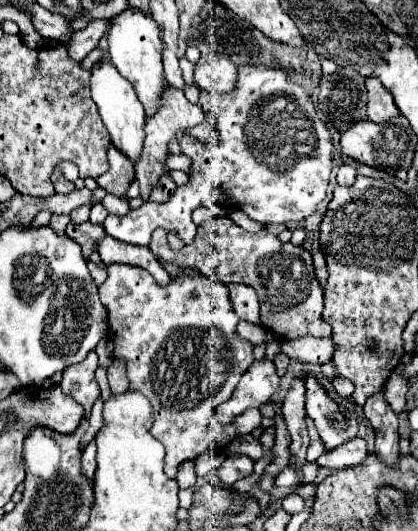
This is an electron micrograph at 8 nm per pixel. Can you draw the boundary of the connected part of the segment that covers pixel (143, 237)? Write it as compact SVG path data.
M238 66L238 84L232 94L213 95L200 91L199 106L204 112L212 112L218 120L218 145L203 145L195 141L195 137L183 135L179 139L182 153L192 158L192 172L186 186L178 186L172 200L168 204L146 202L140 208L128 212L128 216L108 216L104 220L104 228L108 236L126 242L148 246L152 240L152 232L156 228L176 228L184 242L190 244L196 234L196 224L192 222L192 212L204 204L220 204L226 208L240 208L252 220L258 222L300 222L316 212L318 204L326 196L330 172L332 172L332 138L322 120L316 114L316 108L310 96L296 84L286 80L286 74L278 68L264 66Z

